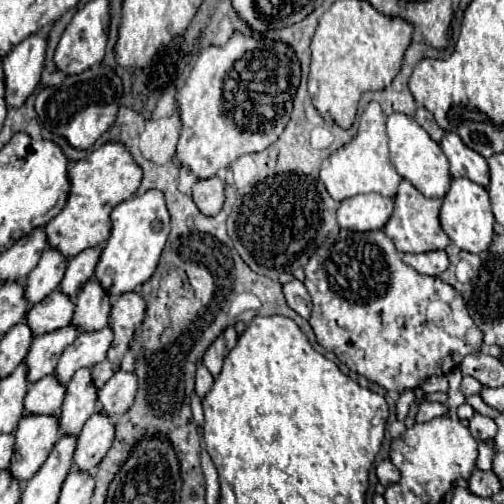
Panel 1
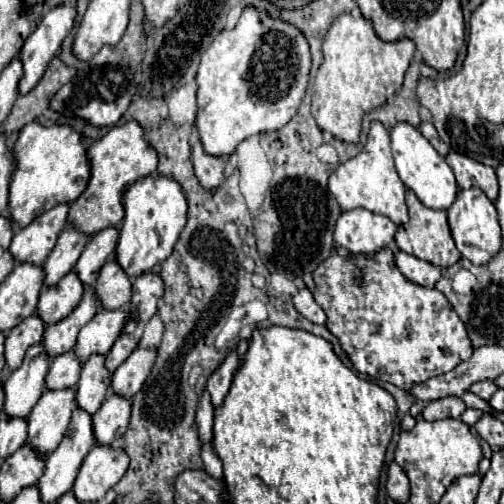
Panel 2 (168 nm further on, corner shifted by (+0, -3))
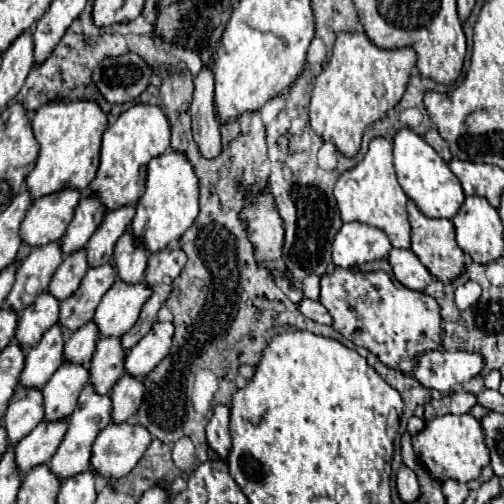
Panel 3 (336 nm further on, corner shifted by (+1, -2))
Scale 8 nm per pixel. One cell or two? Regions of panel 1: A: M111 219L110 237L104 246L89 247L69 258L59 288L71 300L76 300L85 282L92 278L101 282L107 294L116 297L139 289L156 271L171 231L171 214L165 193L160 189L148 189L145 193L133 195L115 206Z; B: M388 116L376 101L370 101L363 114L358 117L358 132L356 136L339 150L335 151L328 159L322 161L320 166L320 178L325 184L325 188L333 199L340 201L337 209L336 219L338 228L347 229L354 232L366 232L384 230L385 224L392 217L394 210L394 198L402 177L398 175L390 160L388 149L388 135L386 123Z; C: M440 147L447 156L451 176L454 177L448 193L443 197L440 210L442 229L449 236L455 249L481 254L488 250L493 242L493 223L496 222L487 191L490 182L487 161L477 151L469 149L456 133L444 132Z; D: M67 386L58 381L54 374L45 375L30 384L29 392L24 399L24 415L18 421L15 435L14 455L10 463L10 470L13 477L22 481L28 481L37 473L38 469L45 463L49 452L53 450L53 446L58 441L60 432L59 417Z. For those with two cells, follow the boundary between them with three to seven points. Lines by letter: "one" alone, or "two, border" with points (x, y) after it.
A: two, border (102, 246), (102, 253), (96, 263), (92, 277)
B: two, border (393, 199), (378, 192), (365, 192), (348, 196), (340, 202)
C: two, border (454, 178), (464, 176), (486, 188)
D: two, border (24, 414), (28, 412), (41, 412), (57, 415)

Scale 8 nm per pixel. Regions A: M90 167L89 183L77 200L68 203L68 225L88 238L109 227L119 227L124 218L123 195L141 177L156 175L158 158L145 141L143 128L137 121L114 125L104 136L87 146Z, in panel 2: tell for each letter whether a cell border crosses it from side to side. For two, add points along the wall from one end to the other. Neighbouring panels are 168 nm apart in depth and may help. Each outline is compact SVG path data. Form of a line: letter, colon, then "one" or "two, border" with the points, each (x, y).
A: one

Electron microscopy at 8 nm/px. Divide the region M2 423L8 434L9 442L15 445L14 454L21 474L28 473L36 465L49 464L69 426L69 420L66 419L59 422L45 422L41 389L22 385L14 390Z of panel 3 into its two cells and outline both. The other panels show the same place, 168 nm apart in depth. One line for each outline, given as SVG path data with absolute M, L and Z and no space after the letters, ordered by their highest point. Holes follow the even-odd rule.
M19 385L2 422L9 442L16 446L42 420L45 420L45 411L41 389Z
M42 420L15 446L18 470L26 474L36 465L49 464L62 438L66 434L69 420L45 422Z

